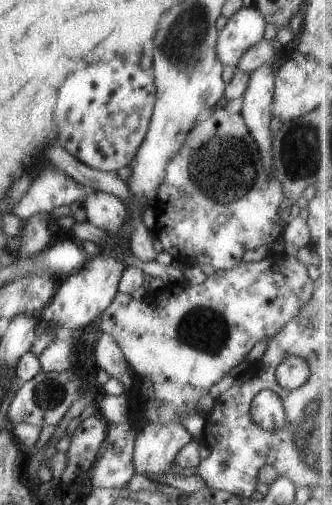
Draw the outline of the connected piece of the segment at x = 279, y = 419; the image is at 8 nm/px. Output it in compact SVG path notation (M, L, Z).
M263 390L254 397L251 405L254 422L263 429L280 429L286 425L286 411L282 401L269 390Z

